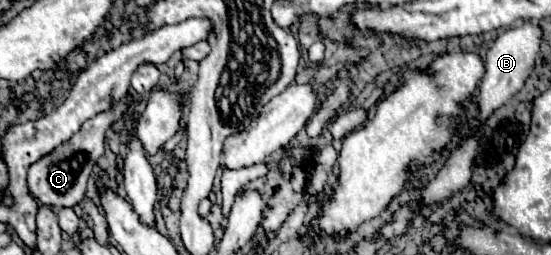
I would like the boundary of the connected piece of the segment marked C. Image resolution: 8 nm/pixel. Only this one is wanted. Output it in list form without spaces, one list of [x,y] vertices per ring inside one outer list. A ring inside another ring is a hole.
[[[126,94],[124,98],[114,102],[106,112],[98,112],[94,118],[86,120],[82,124],[82,128],[70,140],[66,140],[64,144],[54,148],[48,156],[42,156],[38,162],[34,162],[28,170],[28,188],[30,188],[32,196],[36,200],[40,200],[44,206],[52,208],[52,210],[54,208],[64,208],[64,206],[74,208],[84,198],[88,178],[92,176],[96,162],[104,154],[104,134],[106,134],[106,130],[112,128],[114,122],[122,120],[122,116],[130,108],[130,104],[132,104],[132,96]]]

